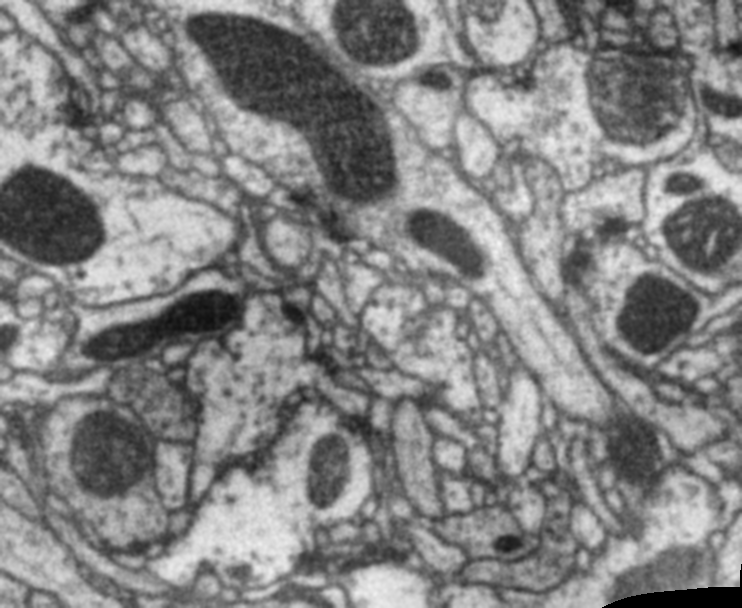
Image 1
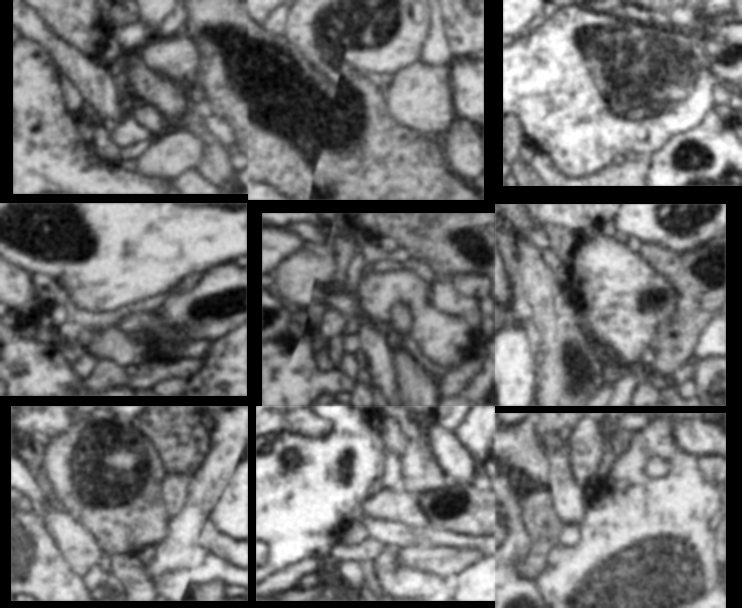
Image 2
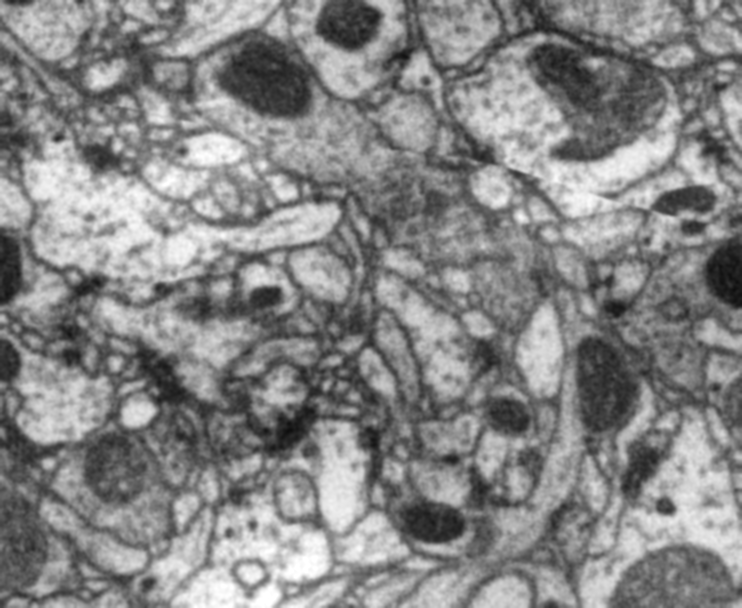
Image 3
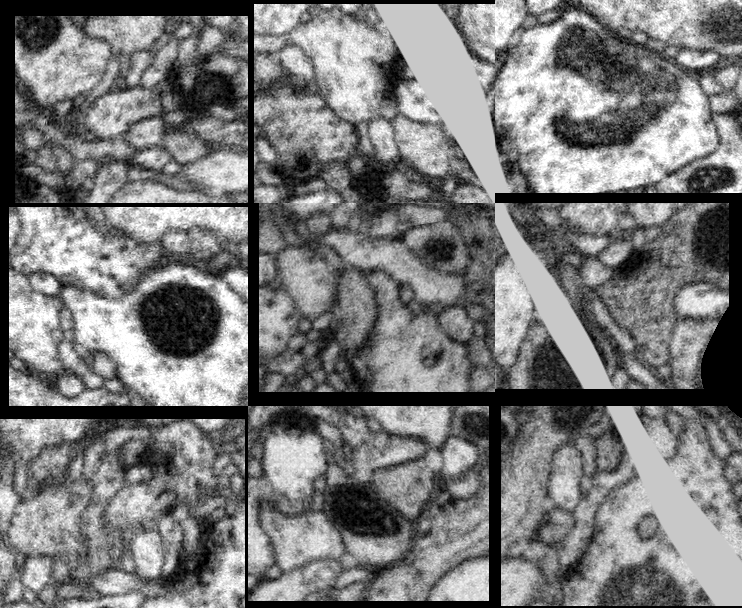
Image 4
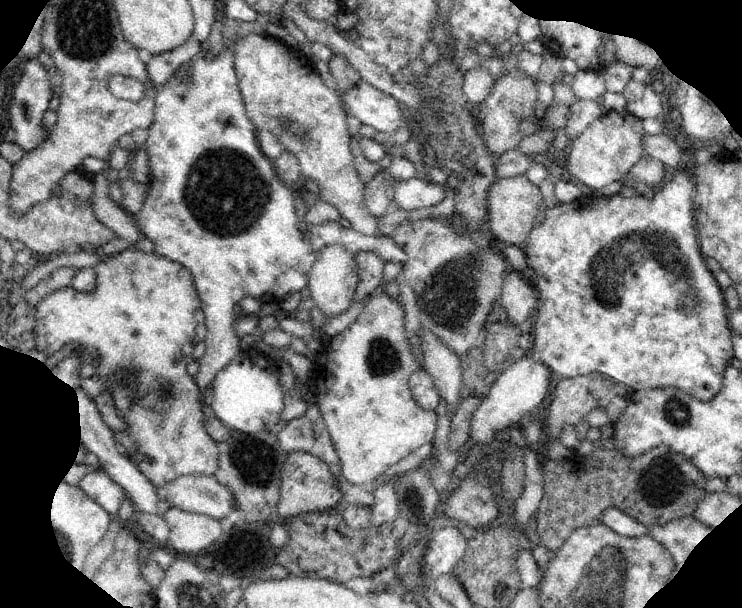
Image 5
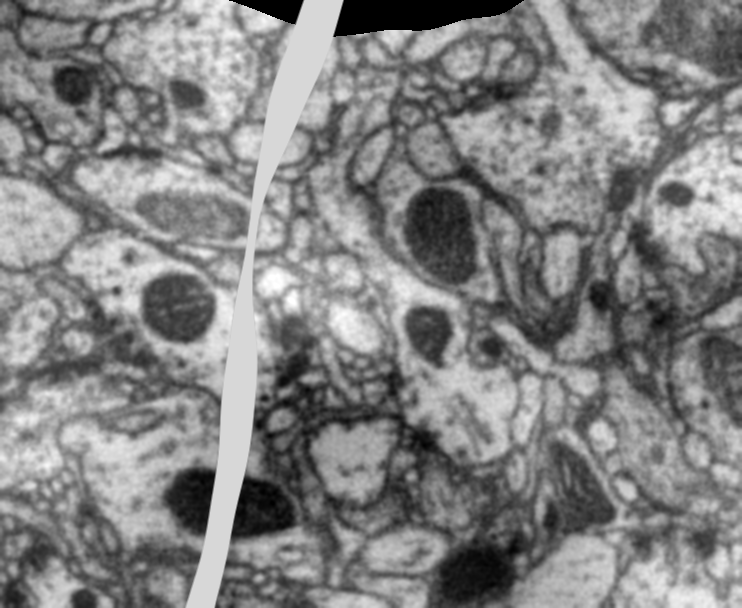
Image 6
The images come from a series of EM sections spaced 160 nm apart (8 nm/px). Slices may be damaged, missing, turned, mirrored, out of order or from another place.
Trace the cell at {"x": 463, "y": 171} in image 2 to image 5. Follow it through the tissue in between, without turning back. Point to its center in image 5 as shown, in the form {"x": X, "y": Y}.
{"x": 518, "y": 298}

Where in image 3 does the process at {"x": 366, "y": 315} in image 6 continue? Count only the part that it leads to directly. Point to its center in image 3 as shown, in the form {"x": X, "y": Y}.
{"x": 327, "y": 278}

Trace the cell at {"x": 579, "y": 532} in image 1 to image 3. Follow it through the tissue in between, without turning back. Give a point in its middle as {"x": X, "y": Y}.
{"x": 593, "y": 486}

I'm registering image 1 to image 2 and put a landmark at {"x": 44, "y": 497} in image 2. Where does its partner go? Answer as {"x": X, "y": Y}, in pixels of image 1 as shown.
{"x": 38, "y": 492}

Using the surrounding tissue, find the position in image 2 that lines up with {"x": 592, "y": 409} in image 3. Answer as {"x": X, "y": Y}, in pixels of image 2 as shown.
{"x": 562, "y": 395}

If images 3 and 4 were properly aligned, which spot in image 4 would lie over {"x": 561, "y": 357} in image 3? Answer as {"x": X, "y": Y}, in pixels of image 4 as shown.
{"x": 514, "y": 347}

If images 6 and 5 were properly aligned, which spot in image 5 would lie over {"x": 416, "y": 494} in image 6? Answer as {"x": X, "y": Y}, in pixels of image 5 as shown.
{"x": 271, "y": 461}

